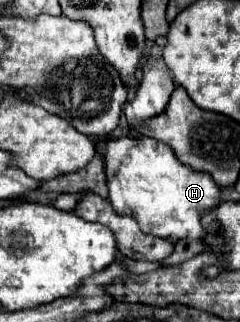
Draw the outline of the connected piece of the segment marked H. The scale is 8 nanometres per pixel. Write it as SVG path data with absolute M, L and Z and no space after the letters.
M127 136L127 138L111 138L111 144L97 144L97 150L107 160L107 186L113 208L119 214L133 216L143 232L151 232L163 238L175 238L173 242L177 242L179 238L197 240L207 236L207 232L211 234L219 230L219 222L203 226L201 220L207 212L215 210L221 204L223 188L219 188L219 184L207 172L197 172L191 166L183 164L167 144L147 136L133 136L133 138Z

